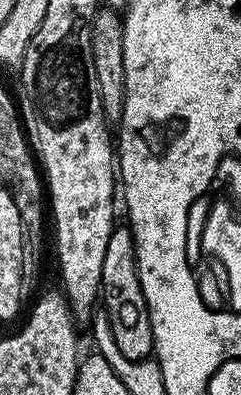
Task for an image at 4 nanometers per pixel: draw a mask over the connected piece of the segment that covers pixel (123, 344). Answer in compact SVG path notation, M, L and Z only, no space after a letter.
M114 225L111 240L107 240L100 297L103 299L103 312L111 324L111 333L115 336L115 344L123 352L123 356L127 356L127 360L148 359L153 354L153 333L147 300L143 296L139 280L135 240L128 225Z

